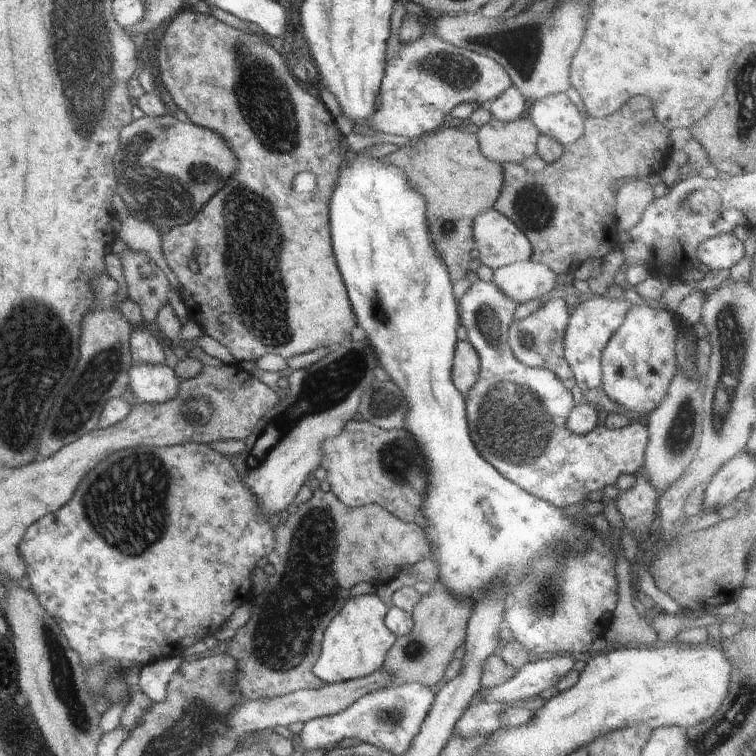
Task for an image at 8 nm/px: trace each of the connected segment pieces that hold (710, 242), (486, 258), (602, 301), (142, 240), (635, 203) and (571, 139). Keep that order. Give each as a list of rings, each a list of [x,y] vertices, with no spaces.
[[[734,233],[709,238],[698,248],[698,261],[710,269],[730,268],[745,257],[743,242]]]
[[[492,207],[474,217],[472,232],[481,263],[492,270],[530,260],[533,255],[530,239]]]
[[[590,296],[572,312],[563,336],[564,356],[582,391],[601,386],[601,352],[610,337],[620,328],[629,308],[634,306],[624,297]]]
[[[131,213],[128,218],[120,223],[118,237],[122,242],[126,242],[130,251],[146,254],[166,275],[169,287],[174,290],[176,294],[181,294],[178,277],[170,265],[166,264],[166,259],[162,252],[162,237],[160,231],[154,229],[150,221],[145,221]]]
[[[628,179],[621,186],[616,194],[615,217],[617,218],[618,230],[629,231],[636,226],[636,223],[642,218],[646,207],[652,202],[656,196],[653,193],[653,187],[650,183],[646,183],[641,179]]]
[[[566,93],[534,102],[529,108],[529,118],[540,134],[552,137],[563,148],[581,139],[584,132],[584,119]]]

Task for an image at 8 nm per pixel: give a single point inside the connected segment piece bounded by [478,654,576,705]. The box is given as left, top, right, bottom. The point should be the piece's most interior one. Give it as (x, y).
(535, 676)

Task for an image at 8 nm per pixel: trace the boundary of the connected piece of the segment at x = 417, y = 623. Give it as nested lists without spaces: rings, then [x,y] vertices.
[[[436,580],[432,588],[420,597],[413,608],[411,615],[414,626],[410,632],[397,637],[396,642],[386,652],[380,670],[396,678],[389,682],[392,687],[404,683],[420,683],[437,689],[444,681],[446,667],[453,659],[456,648],[465,644],[467,624],[474,600],[462,601],[440,580]]]

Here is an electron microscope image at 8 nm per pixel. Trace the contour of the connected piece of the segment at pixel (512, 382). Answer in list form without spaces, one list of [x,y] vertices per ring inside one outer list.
[[[481,279],[473,282],[457,306],[461,325],[466,328],[467,341],[474,347],[479,360],[478,380],[465,400],[469,435],[486,462],[532,496],[567,511],[579,509],[582,502],[588,500],[590,492],[614,485],[622,474],[640,473],[648,442],[645,422],[634,418],[629,425],[619,429],[600,425],[585,435],[570,432],[566,423],[574,407],[572,393],[551,370],[523,365],[513,355],[508,346],[507,330],[518,305],[505,297],[496,284]]]

